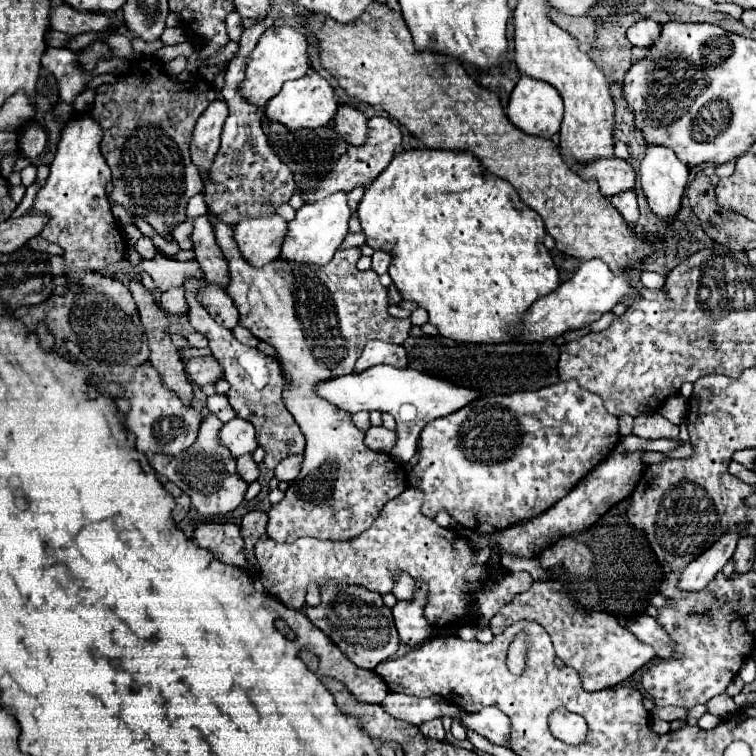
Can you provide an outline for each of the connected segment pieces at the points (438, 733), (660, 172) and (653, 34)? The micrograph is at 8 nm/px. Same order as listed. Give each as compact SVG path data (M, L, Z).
M429 720L419 728L427 738L433 740L445 740L445 730L443 730L443 722L441 720Z
M647 146L645 158L641 162L641 186L643 192L647 196L647 204L653 210L653 214L659 220L673 220L675 214L681 208L681 198L687 186L687 176L689 176L689 168L679 162L679 158L675 156L673 150L663 148L663 146Z
M643 18L637 20L629 30L627 30L627 38L633 46L643 46L649 48L661 34L661 26L653 20L653 18Z

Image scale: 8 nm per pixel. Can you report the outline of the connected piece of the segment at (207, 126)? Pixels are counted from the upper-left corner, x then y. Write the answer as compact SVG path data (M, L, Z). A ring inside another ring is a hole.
M225 100L211 102L209 108L199 116L193 130L193 140L191 140L191 160L199 170L209 170L219 150L219 138L227 116L229 116L229 110Z

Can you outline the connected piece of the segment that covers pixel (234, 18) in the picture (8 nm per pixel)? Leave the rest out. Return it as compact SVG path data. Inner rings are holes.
M231 12L225 20L225 26L227 26L227 34L233 42L239 42L241 38L241 32L243 32L243 24L241 24L241 16L237 12Z

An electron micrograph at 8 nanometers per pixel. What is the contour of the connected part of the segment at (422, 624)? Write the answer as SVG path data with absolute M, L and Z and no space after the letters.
M415 580L415 594L411 600L399 600L393 606L393 618L397 632L401 636L401 642L407 646L417 646L433 636L433 626L425 620L423 608L427 602L427 592L425 582Z

